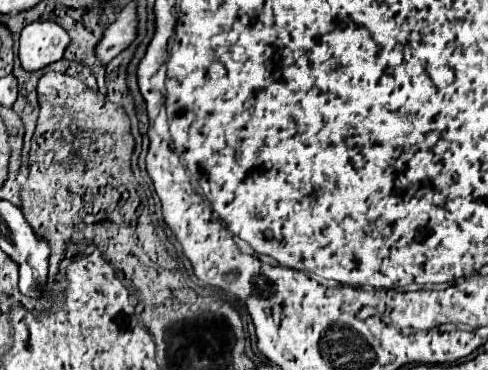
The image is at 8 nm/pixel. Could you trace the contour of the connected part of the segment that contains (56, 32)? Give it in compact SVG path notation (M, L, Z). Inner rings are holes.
M55 21L31 23L19 39L19 59L25 71L39 71L49 63L63 59L69 35Z

